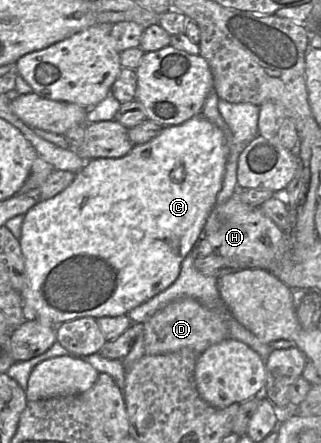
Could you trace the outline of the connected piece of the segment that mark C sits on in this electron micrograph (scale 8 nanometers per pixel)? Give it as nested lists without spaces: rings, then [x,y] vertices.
[[[199,114],[180,125],[164,127],[155,138],[135,145],[123,157],[85,160],[85,167],[77,172],[75,179],[65,190],[52,198],[37,202],[24,215],[19,243],[25,261],[25,286],[20,294],[26,321],[37,320],[45,326],[59,326],[83,317],[99,319],[123,316],[169,288],[178,278],[183,260],[203,237],[206,220],[216,206],[217,195],[222,189],[227,156],[224,132]]]

